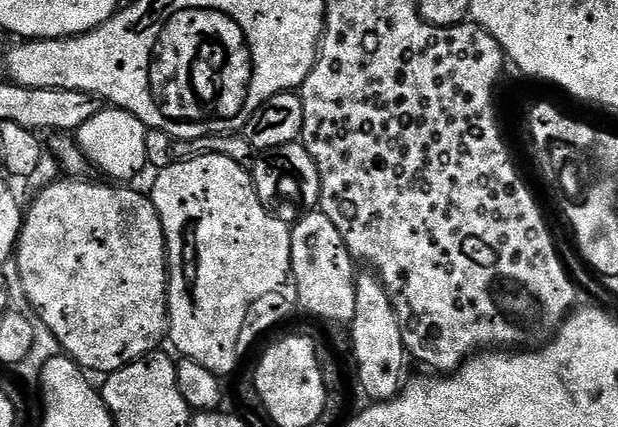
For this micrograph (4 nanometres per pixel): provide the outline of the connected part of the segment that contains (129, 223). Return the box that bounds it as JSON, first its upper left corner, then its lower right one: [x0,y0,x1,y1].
[16,178,168,374]

